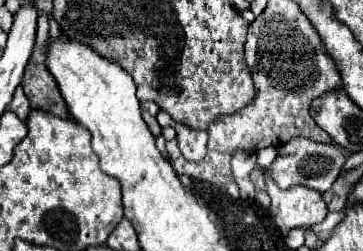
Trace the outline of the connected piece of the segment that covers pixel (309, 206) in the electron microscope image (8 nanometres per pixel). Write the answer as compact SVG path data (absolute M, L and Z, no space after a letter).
M264 172L264 182L266 192L272 198L270 218L282 234L288 234L292 228L310 228L326 218L328 208L320 192L304 186L280 190L268 172Z

